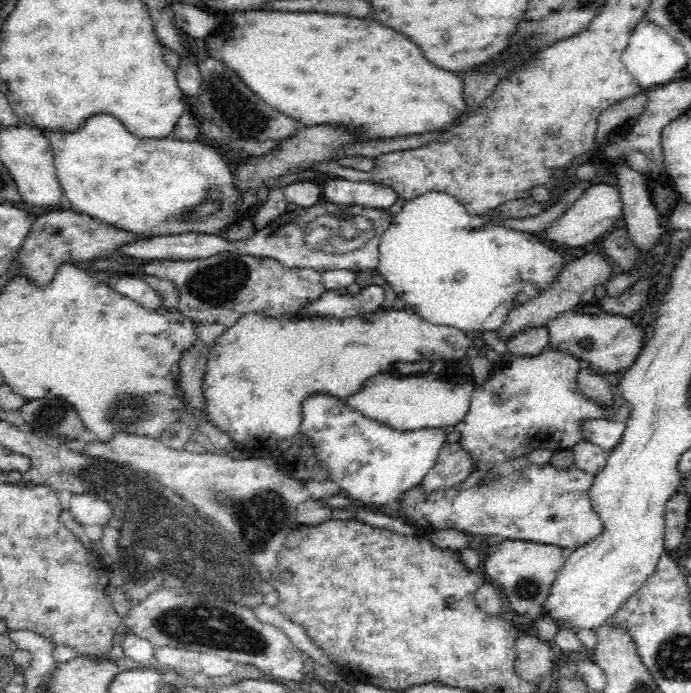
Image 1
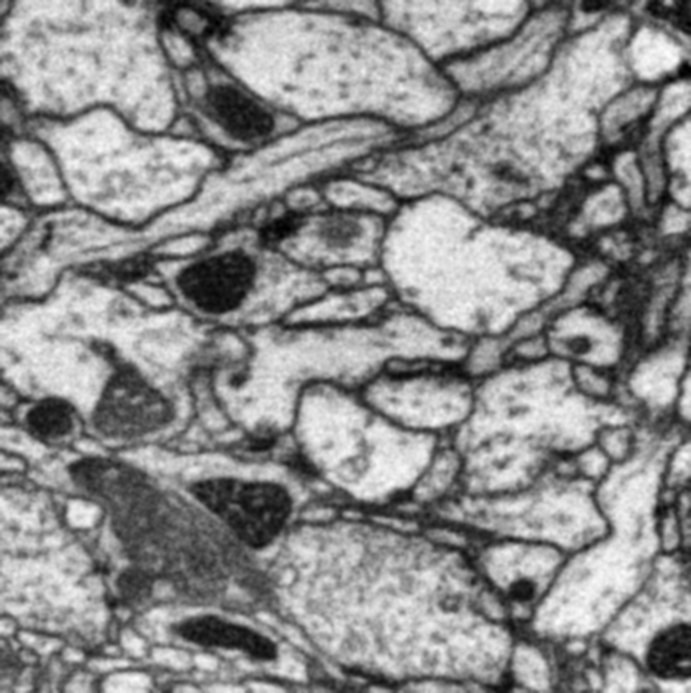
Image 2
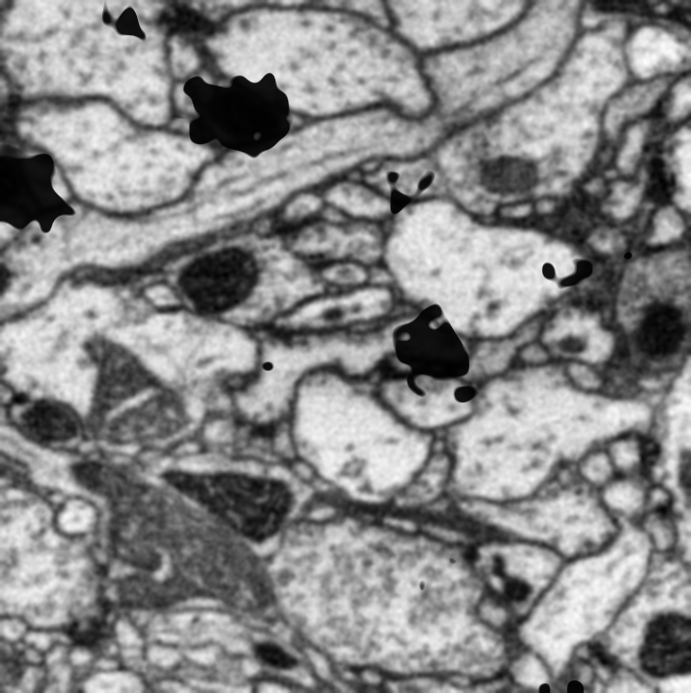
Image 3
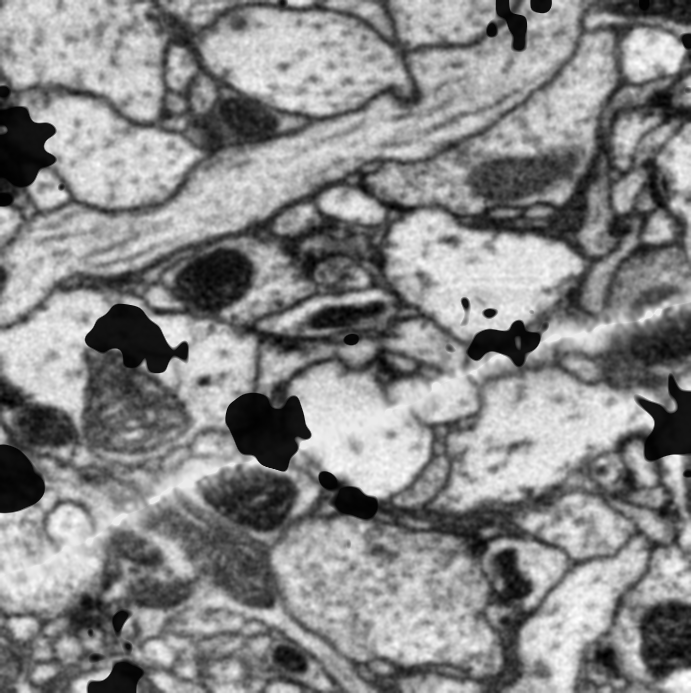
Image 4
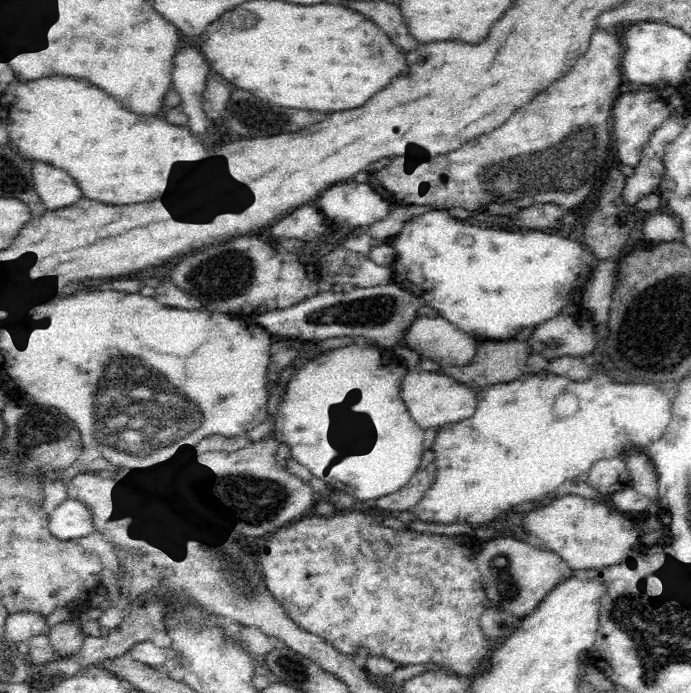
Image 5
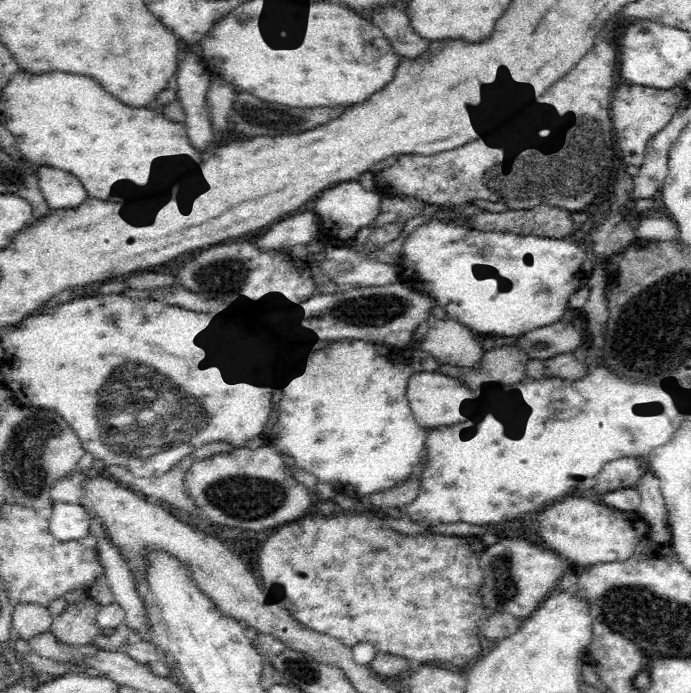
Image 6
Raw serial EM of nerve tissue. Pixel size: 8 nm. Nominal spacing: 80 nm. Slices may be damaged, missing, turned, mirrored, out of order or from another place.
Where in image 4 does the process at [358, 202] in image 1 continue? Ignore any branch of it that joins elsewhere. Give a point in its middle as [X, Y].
[341, 202]

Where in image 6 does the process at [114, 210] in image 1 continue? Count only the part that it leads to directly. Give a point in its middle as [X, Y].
[120, 153]

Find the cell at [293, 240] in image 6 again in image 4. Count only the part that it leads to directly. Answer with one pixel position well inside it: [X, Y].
[302, 218]

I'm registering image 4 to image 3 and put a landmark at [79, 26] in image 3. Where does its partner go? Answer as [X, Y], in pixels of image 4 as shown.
[73, 28]

